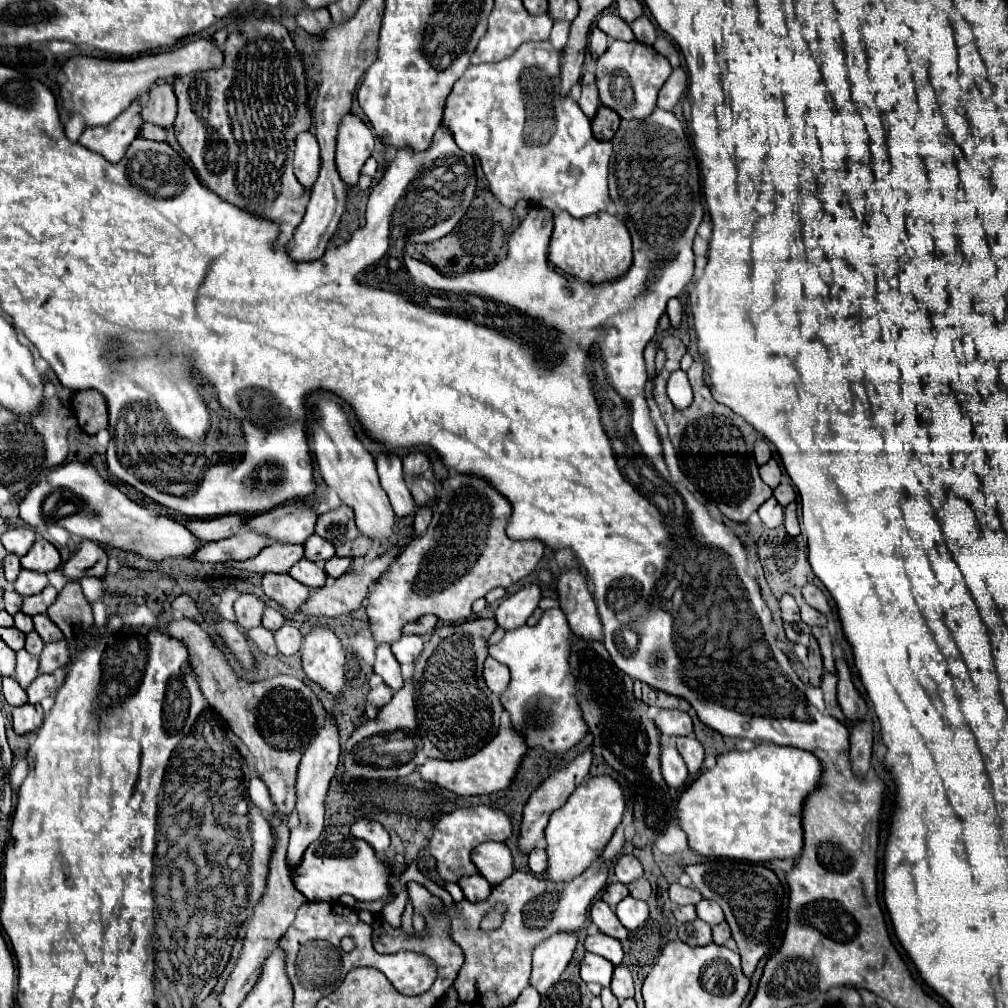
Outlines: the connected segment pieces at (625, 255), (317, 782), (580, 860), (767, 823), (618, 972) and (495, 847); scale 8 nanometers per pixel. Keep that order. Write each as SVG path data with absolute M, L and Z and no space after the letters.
M560 212L554 218L550 262L562 272L592 284L622 276L632 264L632 240L628 228L618 216L608 212L598 212L586 218L574 218L568 212Z
M326 710L322 726L320 726L318 734L314 736L312 744L302 754L302 762L298 766L298 776L296 776L296 824L292 826L290 846L288 846L288 858L286 858L290 876L294 876L296 866L302 862L306 848L314 840L318 840L322 830L324 830L326 794L328 794L328 788L330 788L330 780L332 780L332 776L336 772L338 758L340 758L340 734L338 734L336 718Z
M612 776L586 778L570 794L566 804L554 810L550 816L546 828L548 874L544 874L544 878L554 878L554 882L568 882L580 876L612 838L616 826L622 822L624 808L626 808L624 788L616 778Z
M758 744L748 752L732 750L718 756L716 766L702 772L678 800L680 828L688 834L688 844L702 856L726 856L748 862L768 862L776 858L798 858L804 848L804 802L820 786L824 766L808 750L790 746Z
M618 966L614 970L614 978L610 984L610 990L614 992L614 996L624 1002L628 998L634 998L634 984L632 984L632 974L626 966Z
M484 842L476 846L472 860L492 886L498 886L514 872L514 856L504 842Z

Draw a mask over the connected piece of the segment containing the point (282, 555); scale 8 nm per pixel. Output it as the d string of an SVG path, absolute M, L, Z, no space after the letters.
M274 542L274 544L266 546L256 558L250 558L246 562L228 562L228 566L236 568L238 572L252 572L252 574L288 572L302 558L304 558L304 546L302 544Z

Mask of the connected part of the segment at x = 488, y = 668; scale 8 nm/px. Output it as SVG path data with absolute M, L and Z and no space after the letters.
M488 656L486 664L484 664L484 678L492 692L502 694L502 690L506 690L508 682L510 682L510 670Z

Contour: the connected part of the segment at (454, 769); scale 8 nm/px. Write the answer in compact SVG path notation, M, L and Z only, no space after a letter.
M510 724L506 728L500 728L500 732L474 756L468 756L464 760L426 760L416 770L422 780L442 786L458 796L482 796L506 790L514 782L528 750L530 748L524 734Z

